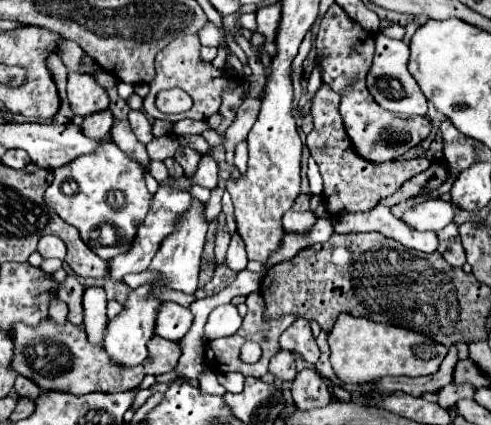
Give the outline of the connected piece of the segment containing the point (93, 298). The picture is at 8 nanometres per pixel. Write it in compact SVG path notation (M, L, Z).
M88 286L84 292L84 328L92 344L100 344L106 336L106 292L100 286Z

